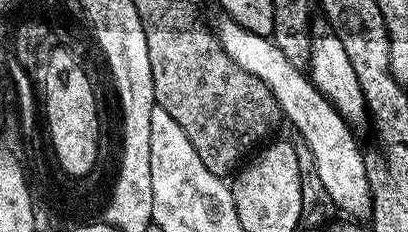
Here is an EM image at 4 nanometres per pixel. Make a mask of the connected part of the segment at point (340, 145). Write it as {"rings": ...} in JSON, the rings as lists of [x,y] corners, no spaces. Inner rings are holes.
{"rings":[[[229,16],[222,17],[214,26],[214,33],[220,39],[222,48],[232,60],[246,72],[258,76],[274,92],[274,100],[278,100],[281,115],[292,121],[295,133],[309,145],[314,156],[315,167],[318,168],[319,179],[323,187],[330,192],[334,204],[348,216],[367,215],[372,208],[372,189],[368,183],[368,164],[366,154],[360,151],[356,143],[353,127],[333,107],[332,102],[322,92],[318,92],[311,77],[303,69],[290,64],[285,53],[271,37],[250,32],[242,24]]]}

